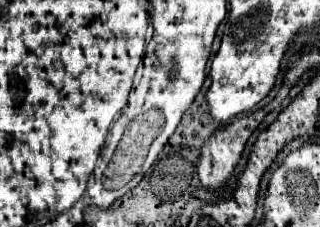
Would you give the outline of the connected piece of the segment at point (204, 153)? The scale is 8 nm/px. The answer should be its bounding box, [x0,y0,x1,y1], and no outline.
[197,108,265,188]

